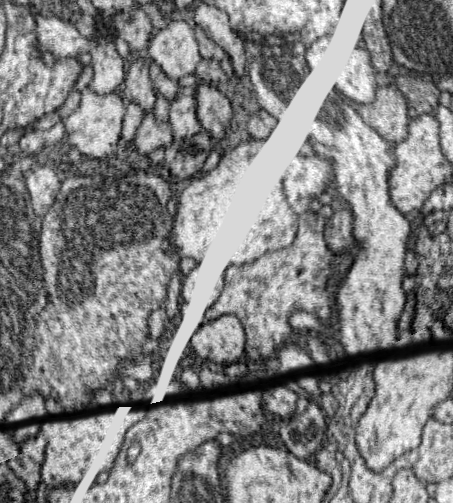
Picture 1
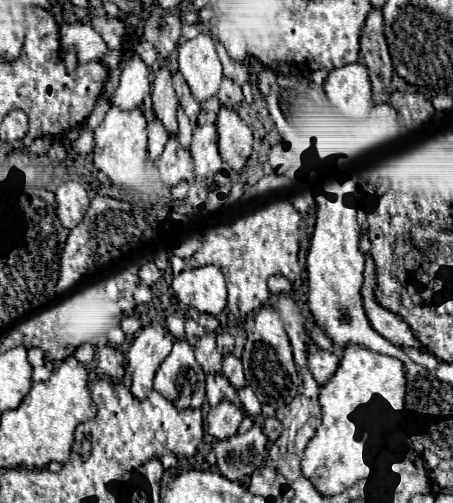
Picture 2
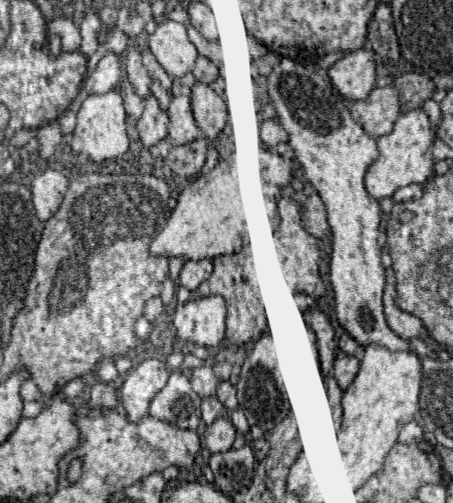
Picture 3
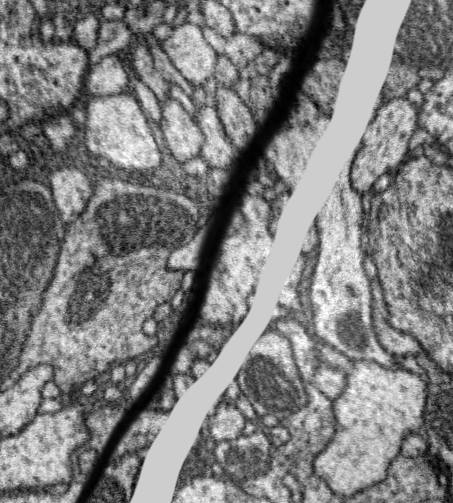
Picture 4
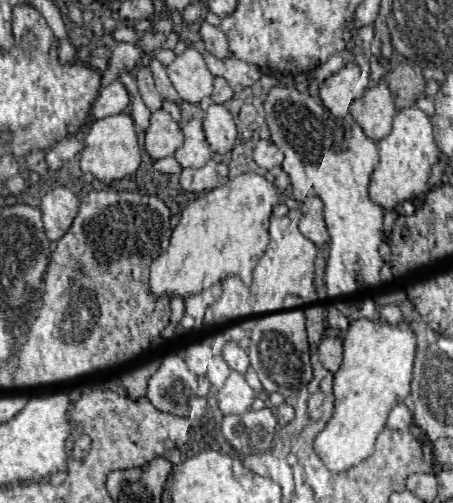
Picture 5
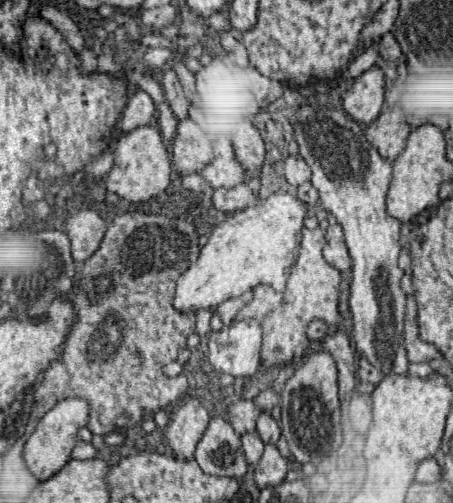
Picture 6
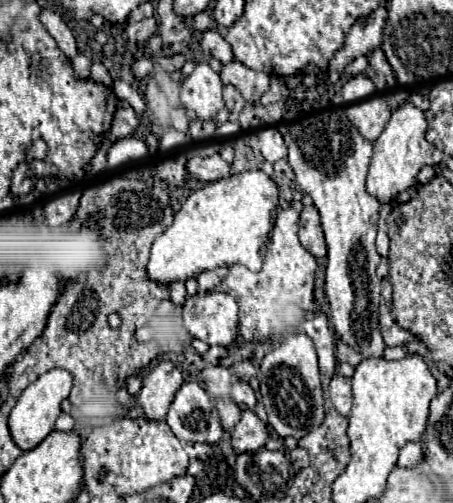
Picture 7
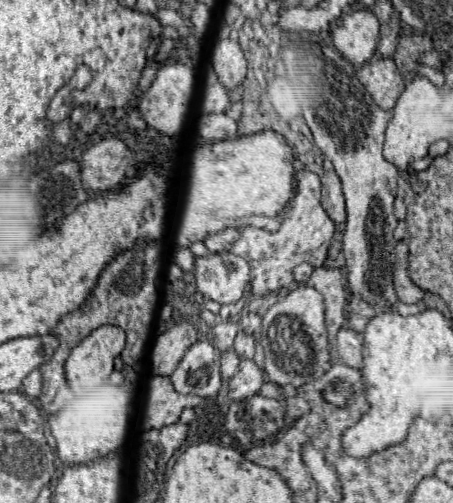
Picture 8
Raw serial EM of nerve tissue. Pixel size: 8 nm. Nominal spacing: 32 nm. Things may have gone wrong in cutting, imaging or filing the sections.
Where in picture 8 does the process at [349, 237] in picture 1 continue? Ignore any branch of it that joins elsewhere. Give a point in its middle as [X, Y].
[333, 200]

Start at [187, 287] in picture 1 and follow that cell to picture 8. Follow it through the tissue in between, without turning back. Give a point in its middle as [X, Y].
[218, 244]

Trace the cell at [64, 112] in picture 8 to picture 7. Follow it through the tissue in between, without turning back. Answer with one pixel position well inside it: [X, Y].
[22, 185]

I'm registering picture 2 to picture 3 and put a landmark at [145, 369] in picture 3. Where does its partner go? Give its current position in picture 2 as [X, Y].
[150, 333]

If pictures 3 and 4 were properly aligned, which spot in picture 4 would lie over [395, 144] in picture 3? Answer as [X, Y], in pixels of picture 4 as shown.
[375, 132]

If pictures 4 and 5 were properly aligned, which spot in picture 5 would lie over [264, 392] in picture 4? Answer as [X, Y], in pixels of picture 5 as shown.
[275, 369]

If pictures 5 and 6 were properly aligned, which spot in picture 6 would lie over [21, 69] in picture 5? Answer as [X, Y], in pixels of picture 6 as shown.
[39, 88]

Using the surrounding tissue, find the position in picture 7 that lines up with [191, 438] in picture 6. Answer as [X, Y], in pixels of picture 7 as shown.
[163, 401]

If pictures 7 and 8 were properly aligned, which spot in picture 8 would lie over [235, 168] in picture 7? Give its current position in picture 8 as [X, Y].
[245, 125]

